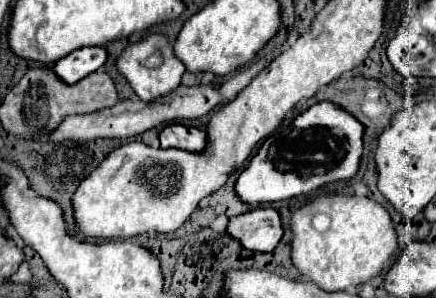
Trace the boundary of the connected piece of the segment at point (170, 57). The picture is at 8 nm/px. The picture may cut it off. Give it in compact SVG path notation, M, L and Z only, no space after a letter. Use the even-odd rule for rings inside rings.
M151 35L151 37L143 39L141 43L135 43L135 45L127 47L127 49L123 51L123 55L119 57L117 67L119 67L119 73L123 73L125 79L131 83L131 87L133 87L133 91L139 95L139 99L141 99L141 101L147 101L147 103L157 101L157 99L169 95L171 91L175 91L175 89L181 85L183 73L187 71L185 65L173 55L173 47L171 47L171 43L167 43L167 39L165 39L163 35ZM157 51L161 51L161 57L163 57L161 67L159 67L159 69L147 69L147 67L143 65L143 61L149 59L149 57L151 57L153 53L157 53Z

